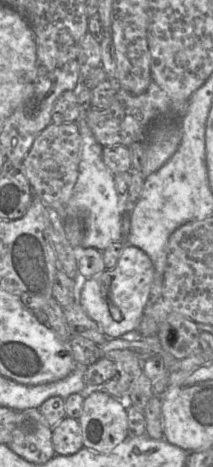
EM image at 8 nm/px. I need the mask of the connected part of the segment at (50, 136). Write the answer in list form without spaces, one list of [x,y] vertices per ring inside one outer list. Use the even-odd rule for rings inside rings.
[[[51,122],[34,140],[30,150],[22,161],[26,176],[34,195],[39,196],[47,206],[62,209],[69,201],[79,175],[81,157],[81,135],[76,122],[55,124]]]

